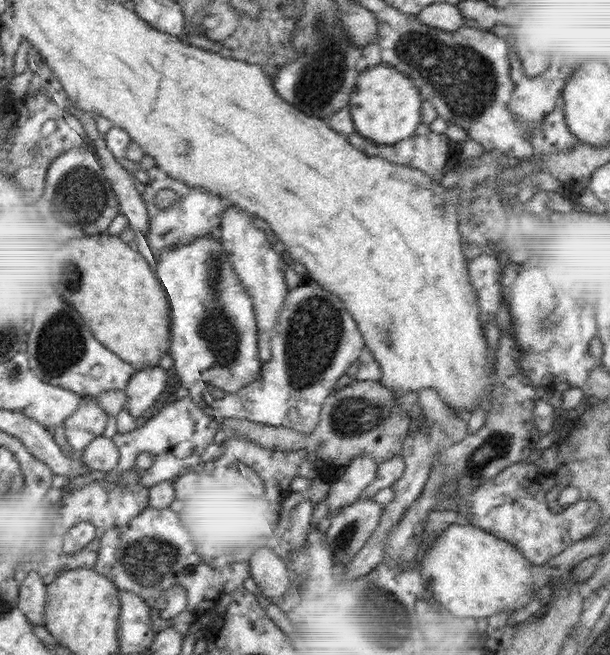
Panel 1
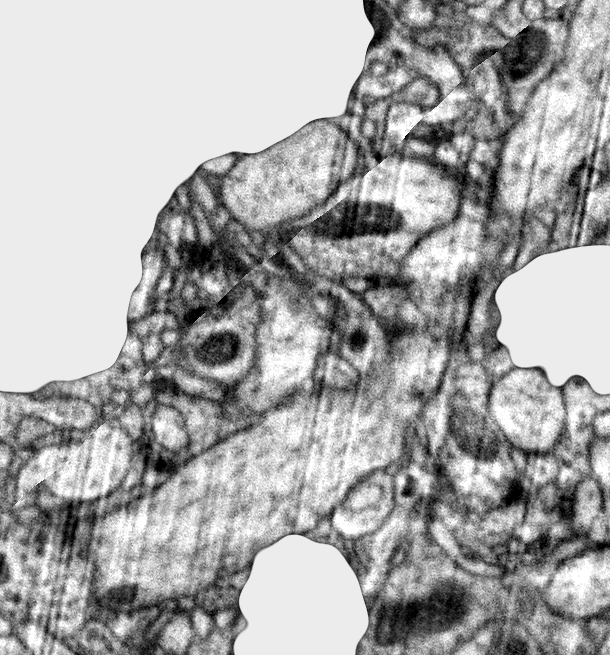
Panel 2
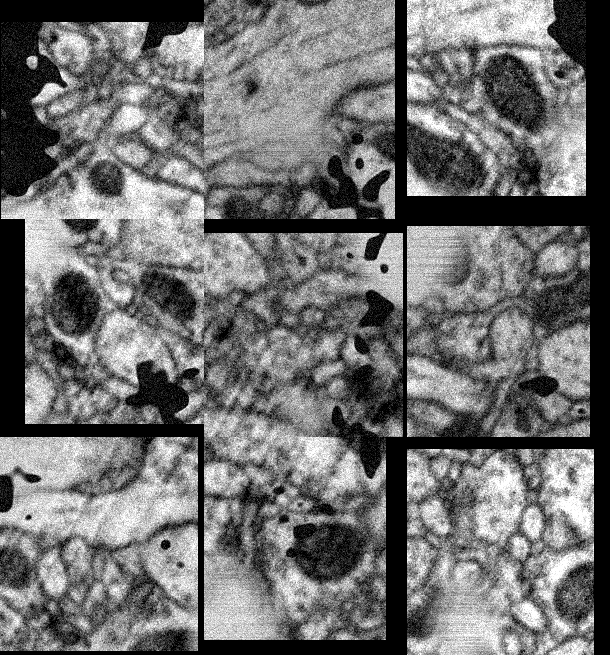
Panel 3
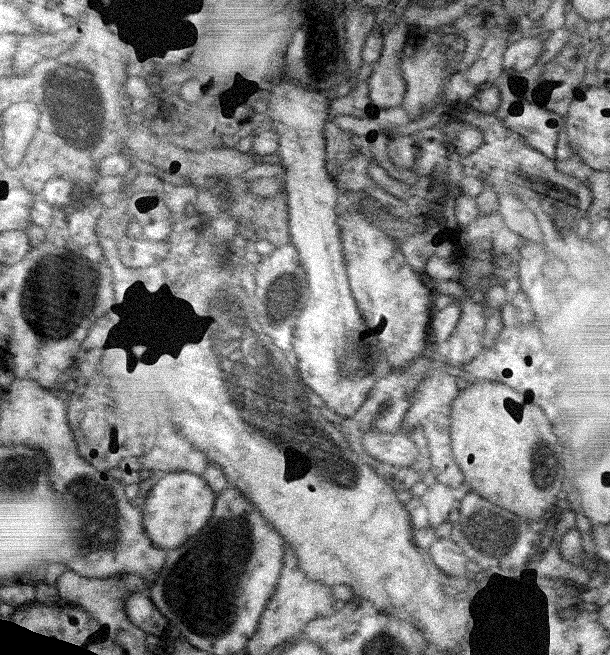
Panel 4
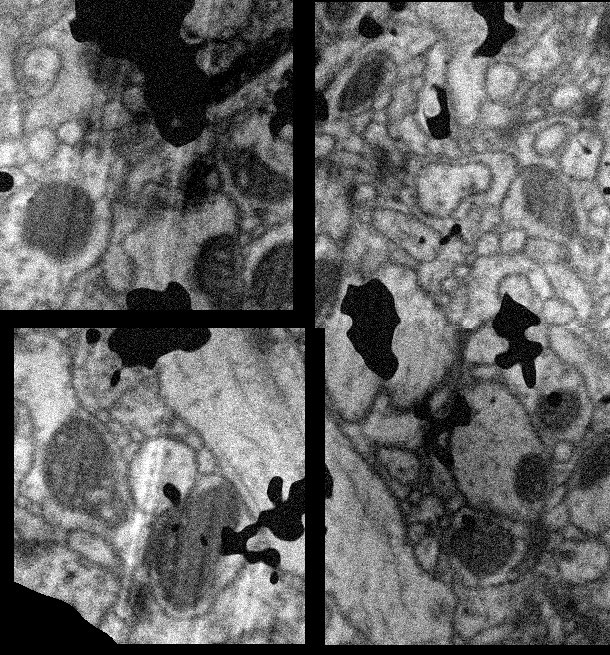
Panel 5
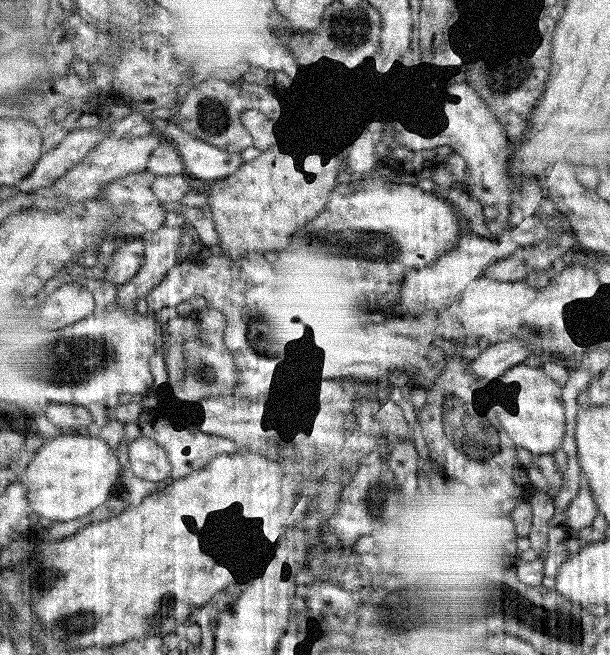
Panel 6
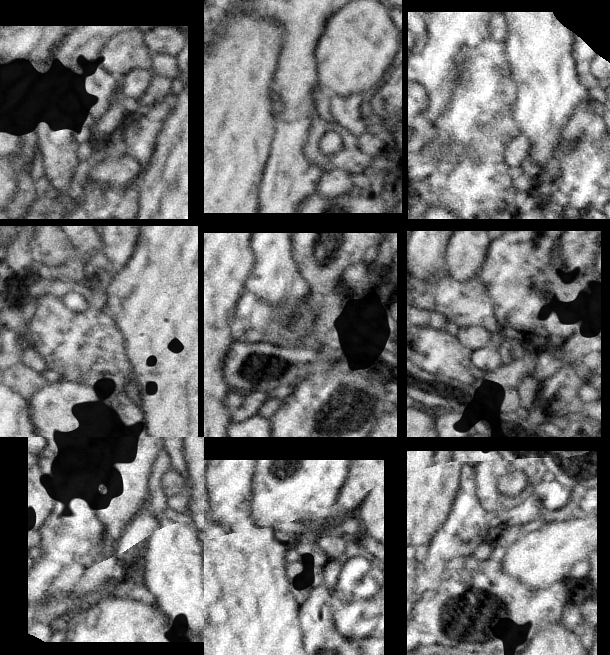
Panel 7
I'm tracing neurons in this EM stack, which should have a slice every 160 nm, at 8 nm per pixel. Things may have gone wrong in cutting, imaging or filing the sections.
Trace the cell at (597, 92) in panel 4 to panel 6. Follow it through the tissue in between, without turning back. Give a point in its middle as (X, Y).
(5, 150)

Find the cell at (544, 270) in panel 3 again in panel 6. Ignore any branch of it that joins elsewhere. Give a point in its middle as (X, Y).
(581, 511)

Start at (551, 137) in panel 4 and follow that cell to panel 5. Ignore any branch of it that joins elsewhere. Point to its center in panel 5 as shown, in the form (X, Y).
(579, 162)

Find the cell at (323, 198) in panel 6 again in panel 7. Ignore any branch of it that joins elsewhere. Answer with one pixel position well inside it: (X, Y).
(420, 477)

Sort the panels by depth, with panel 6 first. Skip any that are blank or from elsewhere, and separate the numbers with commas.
6, 2, 7, 3, 1, 5, 4

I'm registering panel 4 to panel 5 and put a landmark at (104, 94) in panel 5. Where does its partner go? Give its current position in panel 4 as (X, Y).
(84, 145)

